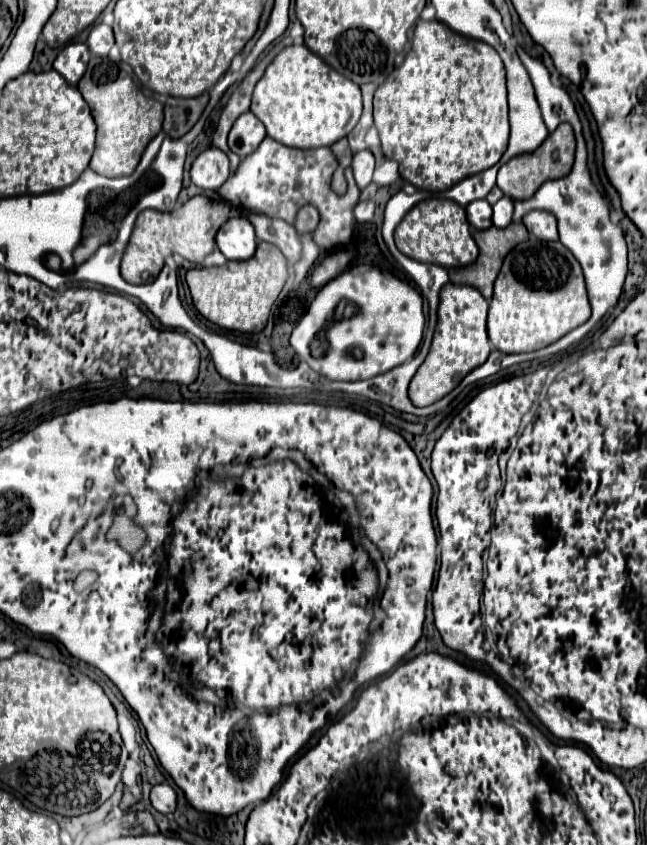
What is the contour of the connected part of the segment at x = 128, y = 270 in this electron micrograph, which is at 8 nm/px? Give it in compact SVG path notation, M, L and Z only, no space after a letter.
M196 195L170 213L154 209L142 211L136 219L132 237L122 257L122 277L128 283L150 283L164 267L164 259L174 253L182 255L192 263L202 263L204 257L216 247L214 237L218 229L234 215L240 215L238 207L232 207L230 203L220 199L210 199L206 195Z

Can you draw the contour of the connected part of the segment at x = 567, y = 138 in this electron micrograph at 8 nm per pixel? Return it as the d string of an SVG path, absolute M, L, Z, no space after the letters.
M560 123L558 129L554 133L550 133L548 139L534 153L518 155L500 167L498 187L504 191L504 195L512 197L514 201L530 199L544 181L560 179L570 173L572 163L574 163L574 149L576 149L576 139L574 139L572 127L568 123Z

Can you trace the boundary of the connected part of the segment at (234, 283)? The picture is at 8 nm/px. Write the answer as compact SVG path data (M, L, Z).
M264 241L258 243L252 259L228 261L222 267L198 267L186 273L194 307L214 325L240 333L260 333L266 327L270 307L280 295L286 279L288 261L280 255L278 247Z

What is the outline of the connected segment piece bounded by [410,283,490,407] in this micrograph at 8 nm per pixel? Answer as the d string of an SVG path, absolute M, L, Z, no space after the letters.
M448 283L440 291L438 325L434 341L426 361L420 365L418 373L410 383L410 401L416 407L428 407L440 401L468 375L468 371L480 367L488 359L490 355L490 341L487 334L488 310L489 302L474 287Z

